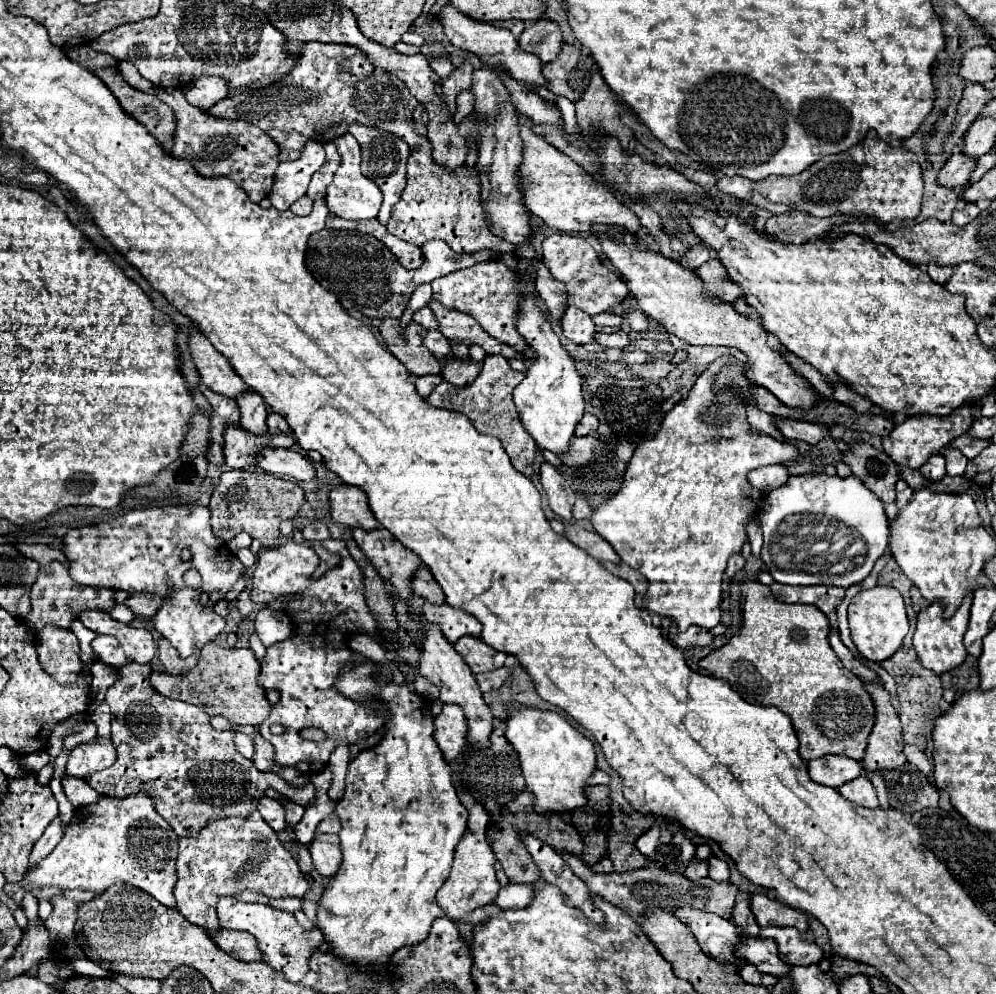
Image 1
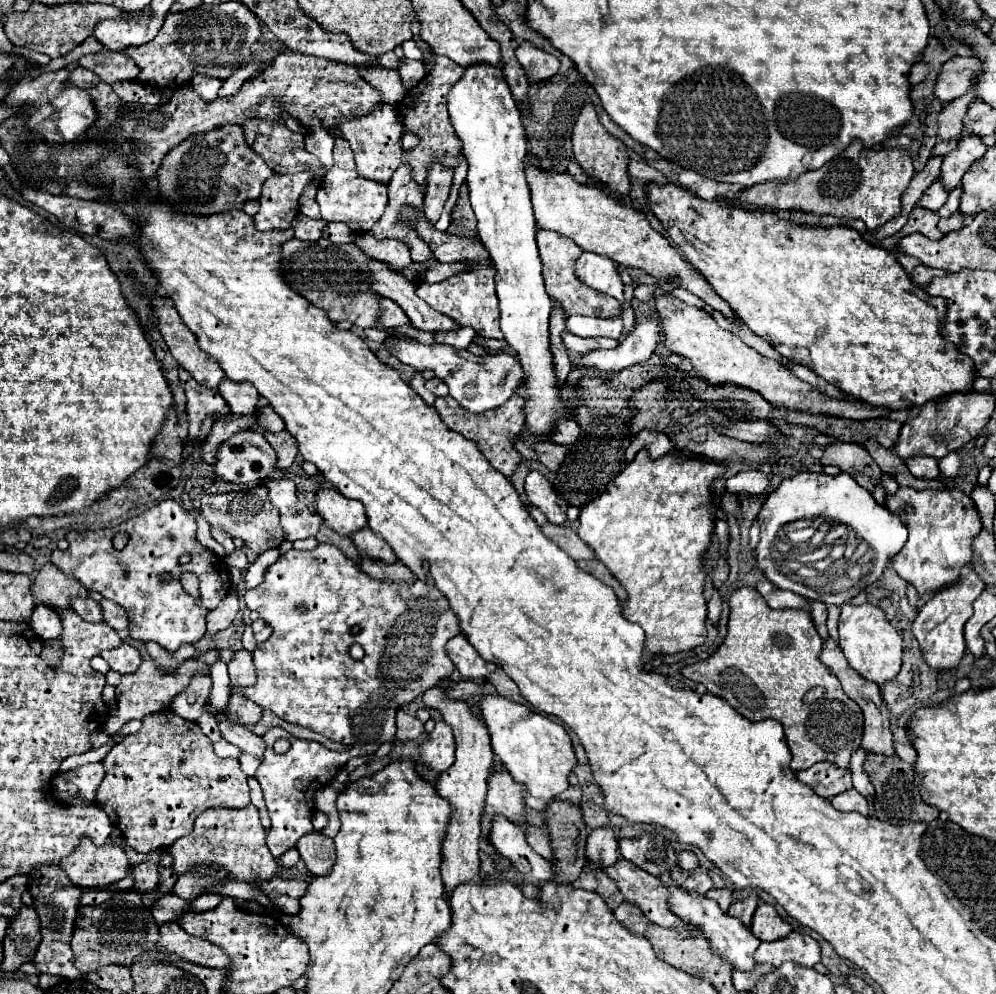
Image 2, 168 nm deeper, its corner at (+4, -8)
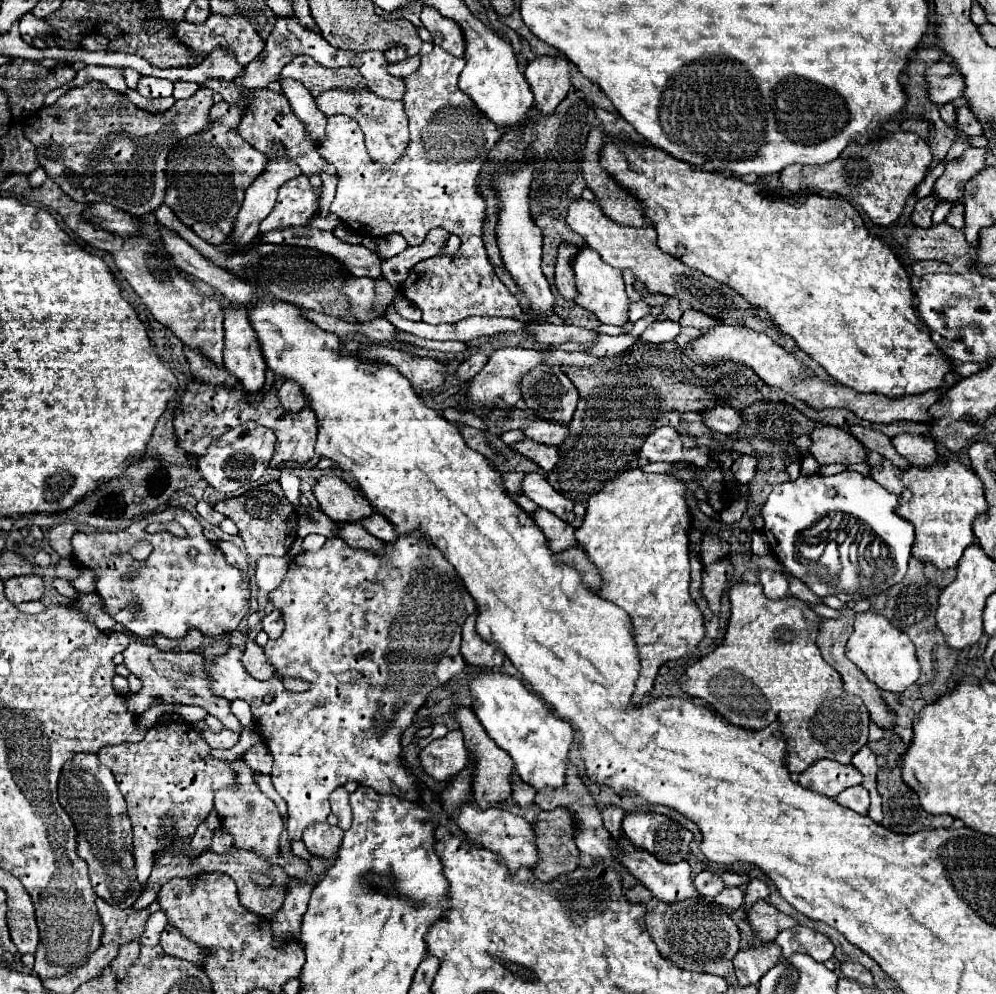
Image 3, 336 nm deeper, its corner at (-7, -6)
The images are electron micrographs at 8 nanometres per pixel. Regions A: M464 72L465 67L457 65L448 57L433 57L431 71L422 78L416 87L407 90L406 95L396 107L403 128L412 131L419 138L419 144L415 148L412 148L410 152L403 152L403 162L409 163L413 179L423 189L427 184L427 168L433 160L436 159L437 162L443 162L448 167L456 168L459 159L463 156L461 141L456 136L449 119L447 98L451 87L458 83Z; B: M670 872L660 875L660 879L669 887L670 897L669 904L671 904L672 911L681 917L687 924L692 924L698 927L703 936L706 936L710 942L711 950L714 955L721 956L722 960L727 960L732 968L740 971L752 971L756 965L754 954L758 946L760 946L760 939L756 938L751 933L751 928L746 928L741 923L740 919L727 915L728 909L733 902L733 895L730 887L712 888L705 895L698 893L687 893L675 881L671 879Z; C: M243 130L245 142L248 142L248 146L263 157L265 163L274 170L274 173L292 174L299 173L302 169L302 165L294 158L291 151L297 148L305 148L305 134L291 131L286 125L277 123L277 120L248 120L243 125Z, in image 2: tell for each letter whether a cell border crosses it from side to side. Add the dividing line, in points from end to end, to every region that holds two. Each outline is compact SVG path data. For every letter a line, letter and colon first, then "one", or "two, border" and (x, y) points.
A: one
B: two, border (702, 895), (713, 900), (726, 912)
C: one

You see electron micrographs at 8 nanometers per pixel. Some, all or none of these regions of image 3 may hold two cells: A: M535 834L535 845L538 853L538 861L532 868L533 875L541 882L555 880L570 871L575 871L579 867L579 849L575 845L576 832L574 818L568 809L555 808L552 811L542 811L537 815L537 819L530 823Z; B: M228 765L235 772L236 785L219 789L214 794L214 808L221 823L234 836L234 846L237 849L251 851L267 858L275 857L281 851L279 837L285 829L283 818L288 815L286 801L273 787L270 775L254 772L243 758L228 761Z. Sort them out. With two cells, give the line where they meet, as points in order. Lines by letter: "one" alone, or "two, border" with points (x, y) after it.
A: one
B: two, border (254, 772), (253, 779), (255, 784), (274, 804), (282, 818)

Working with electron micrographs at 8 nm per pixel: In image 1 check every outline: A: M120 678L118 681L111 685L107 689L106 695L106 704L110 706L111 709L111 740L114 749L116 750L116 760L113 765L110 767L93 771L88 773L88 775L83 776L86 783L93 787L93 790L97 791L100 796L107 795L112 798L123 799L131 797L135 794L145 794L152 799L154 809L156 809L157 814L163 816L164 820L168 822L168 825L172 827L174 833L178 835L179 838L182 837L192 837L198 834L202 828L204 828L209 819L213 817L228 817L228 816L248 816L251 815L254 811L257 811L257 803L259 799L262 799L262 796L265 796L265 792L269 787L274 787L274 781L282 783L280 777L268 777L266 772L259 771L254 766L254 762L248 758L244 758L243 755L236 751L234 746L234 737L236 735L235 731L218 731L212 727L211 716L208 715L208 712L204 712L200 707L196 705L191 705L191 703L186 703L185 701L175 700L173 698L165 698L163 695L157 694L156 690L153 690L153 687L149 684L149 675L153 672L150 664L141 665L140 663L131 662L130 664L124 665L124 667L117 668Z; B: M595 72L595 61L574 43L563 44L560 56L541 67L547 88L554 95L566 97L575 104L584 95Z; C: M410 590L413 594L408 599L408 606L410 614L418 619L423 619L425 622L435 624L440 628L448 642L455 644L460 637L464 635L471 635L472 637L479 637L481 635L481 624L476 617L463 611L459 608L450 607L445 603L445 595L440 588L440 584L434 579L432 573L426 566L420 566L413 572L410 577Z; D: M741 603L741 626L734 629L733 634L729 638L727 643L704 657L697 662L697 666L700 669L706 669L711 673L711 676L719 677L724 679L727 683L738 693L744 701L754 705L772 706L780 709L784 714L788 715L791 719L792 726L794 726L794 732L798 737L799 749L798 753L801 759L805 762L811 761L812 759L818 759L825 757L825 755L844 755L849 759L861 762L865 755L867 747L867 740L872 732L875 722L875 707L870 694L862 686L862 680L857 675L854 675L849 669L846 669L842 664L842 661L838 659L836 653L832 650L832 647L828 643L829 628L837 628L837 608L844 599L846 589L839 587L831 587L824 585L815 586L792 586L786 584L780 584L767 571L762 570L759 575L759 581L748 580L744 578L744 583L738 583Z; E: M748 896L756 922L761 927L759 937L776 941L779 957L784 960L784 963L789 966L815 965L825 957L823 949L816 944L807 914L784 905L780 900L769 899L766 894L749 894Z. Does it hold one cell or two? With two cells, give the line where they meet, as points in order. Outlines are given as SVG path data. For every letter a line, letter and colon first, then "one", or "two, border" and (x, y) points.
A: one
B: one
C: two, border (413, 594), (418, 594), (434, 603), (444, 602)
D: two, border (758, 581), (764, 583), (771, 593), (782, 602), (804, 603), (817, 606), (831, 627)
E: two, border (761, 928), (765, 926), (791, 926), (798, 930), (809, 929)

